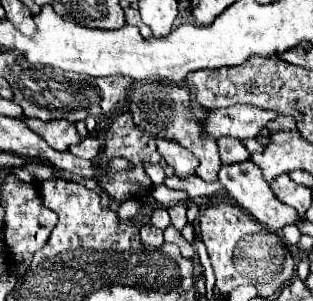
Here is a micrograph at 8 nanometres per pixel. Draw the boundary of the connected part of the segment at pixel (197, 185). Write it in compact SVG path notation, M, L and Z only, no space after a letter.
M173 175L171 177L166 177L164 184L170 189L187 192L190 198L210 196L210 194L218 194L218 192L222 190L220 182L207 183L198 176L179 178Z

